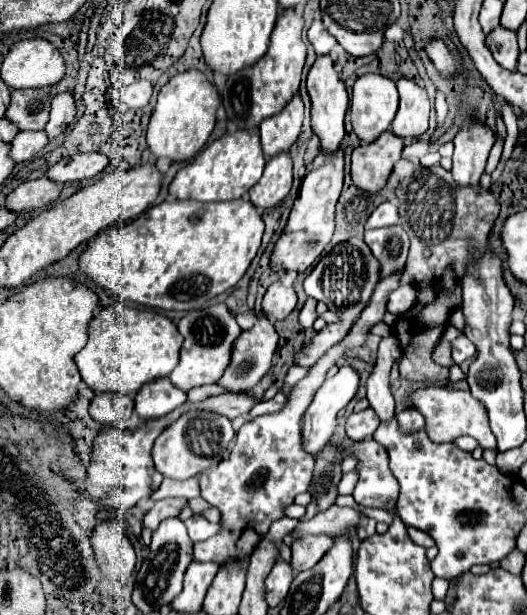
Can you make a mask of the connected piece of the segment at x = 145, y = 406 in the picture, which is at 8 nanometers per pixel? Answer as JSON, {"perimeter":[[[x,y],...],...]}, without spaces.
{"perimeter":[[[159,377],[159,381],[149,381],[135,395],[135,411],[141,419],[155,419],[171,413],[187,401],[187,395],[177,389],[169,377]]]}

